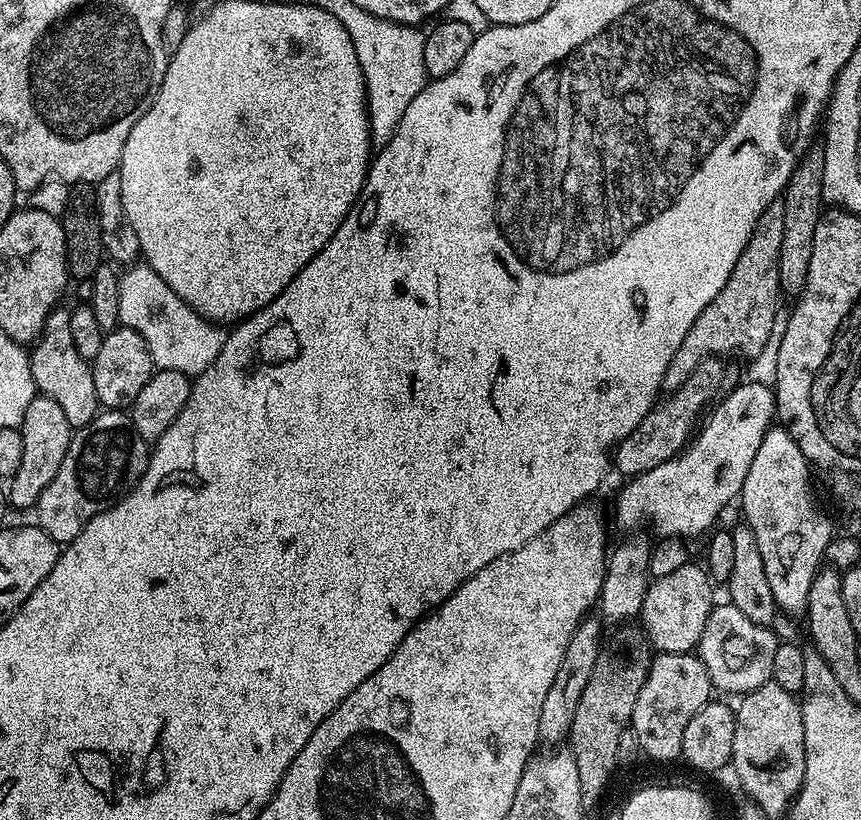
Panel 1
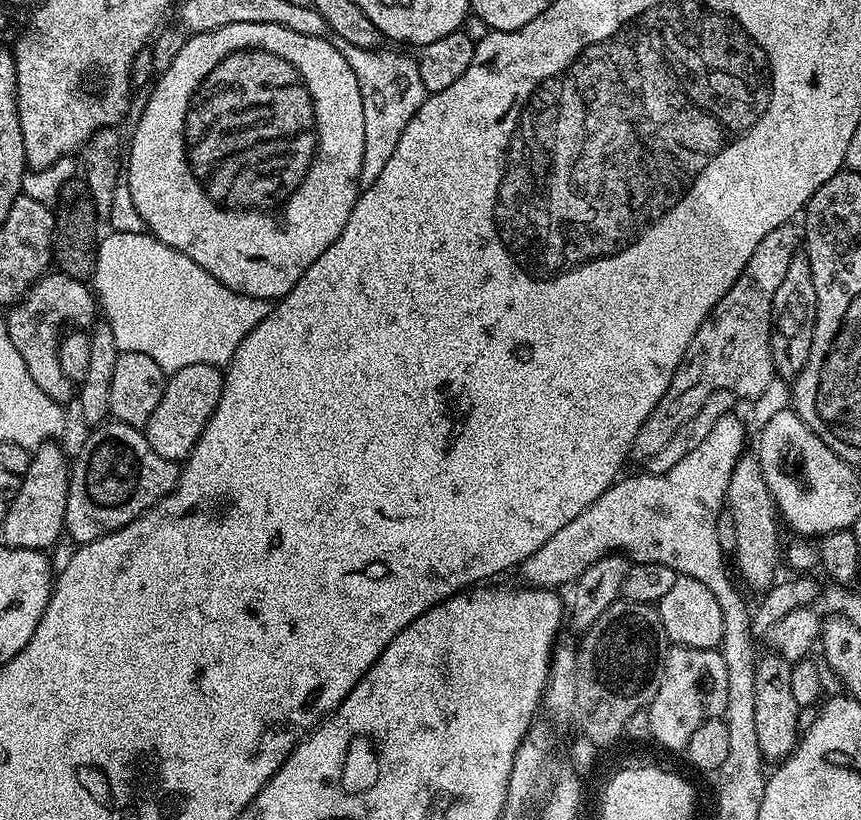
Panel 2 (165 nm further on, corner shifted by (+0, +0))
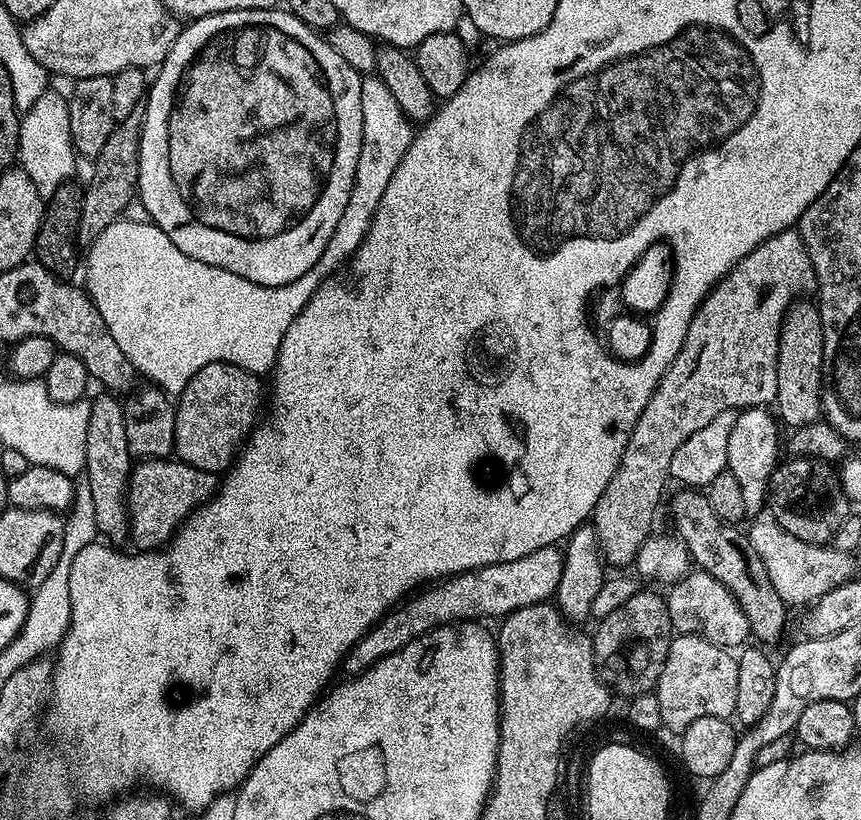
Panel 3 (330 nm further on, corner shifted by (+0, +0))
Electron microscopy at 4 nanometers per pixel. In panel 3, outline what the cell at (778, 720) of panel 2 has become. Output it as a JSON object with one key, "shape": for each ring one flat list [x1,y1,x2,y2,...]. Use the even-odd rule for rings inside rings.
{"shape":[[681,487,667,501,672,511,672,524,675,535,688,547,691,563,699,571,710,574,710,578,718,578,730,594,742,606,748,619,751,635,756,636,761,645,772,644,784,632,788,624,789,605,778,598,778,590,774,590,774,582,770,582,770,574,766,574,766,566,762,566,762,558,758,558,758,550,749,542,747,535,737,525,722,522,718,514,710,507,707,495,694,488]]}

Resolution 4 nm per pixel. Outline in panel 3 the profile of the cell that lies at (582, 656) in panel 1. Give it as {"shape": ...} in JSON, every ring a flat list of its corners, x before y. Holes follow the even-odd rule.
{"shape":[[789,230,766,238,766,242,750,250,750,254,742,257,700,303,690,322,690,330,686,330,686,342,682,342,678,358,674,358,674,362,658,382,650,402,646,402,646,410,642,410,626,442,626,450,618,462,618,470,614,470,614,478,610,478,606,490,602,490,602,498,598,498,596,509,592,511,590,524,596,529,600,555,609,565,631,565,640,547,653,535,652,523,656,520,656,507,659,506,660,499,662,504,665,499,664,487,670,484,670,458,674,458,674,450,678,450,678,446,682,446,682,442,686,442,686,438,690,438,694,430,702,430,702,426,707,426,712,419,718,418,722,410,758,408,775,401,778,390,780,324,788,307,816,287,810,254,799,231]]}

